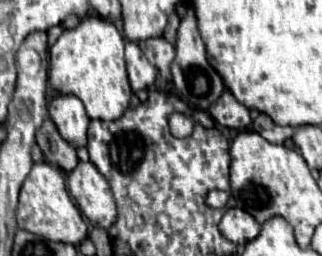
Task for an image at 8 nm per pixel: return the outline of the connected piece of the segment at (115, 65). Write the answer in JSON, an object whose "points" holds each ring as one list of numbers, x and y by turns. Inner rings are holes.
{"points":[[89,16,73,30,63,30,59,40,49,48,49,82,55,92,77,96,91,120,115,120,129,108,131,86,123,58,123,36,113,22]]}

